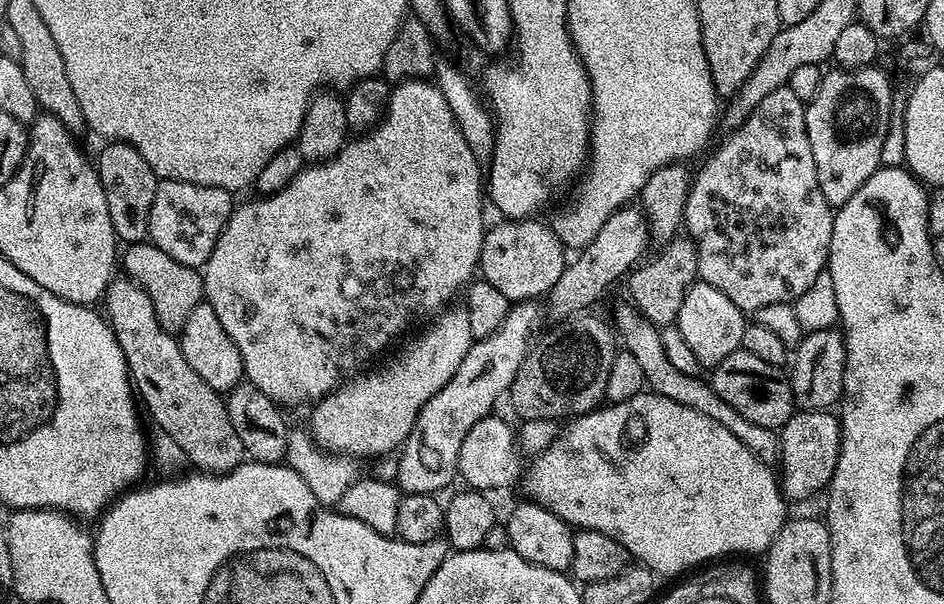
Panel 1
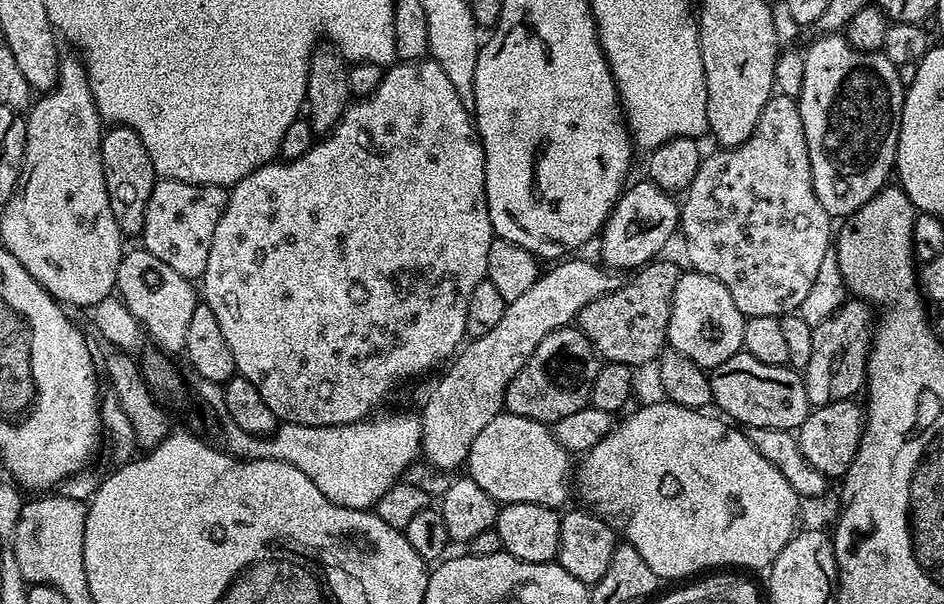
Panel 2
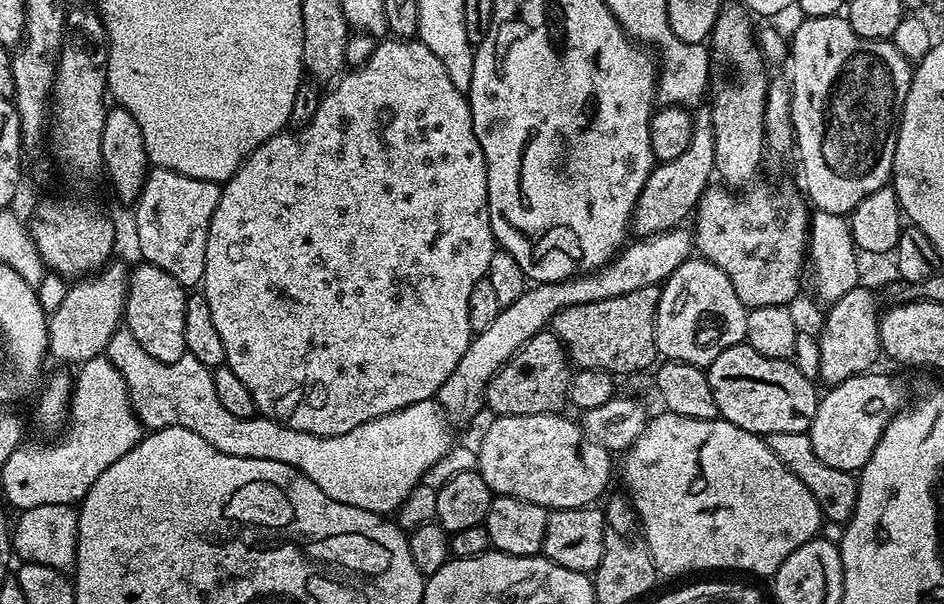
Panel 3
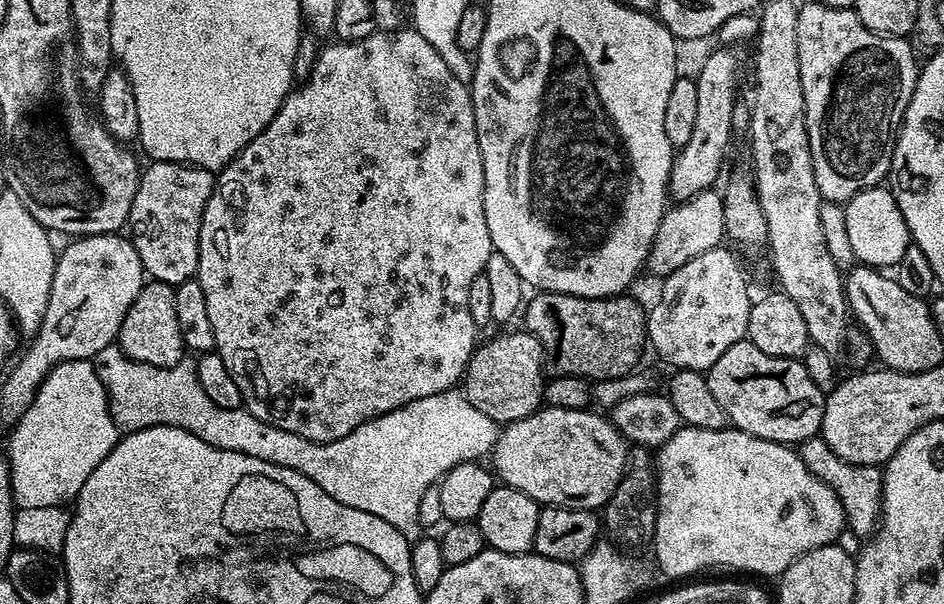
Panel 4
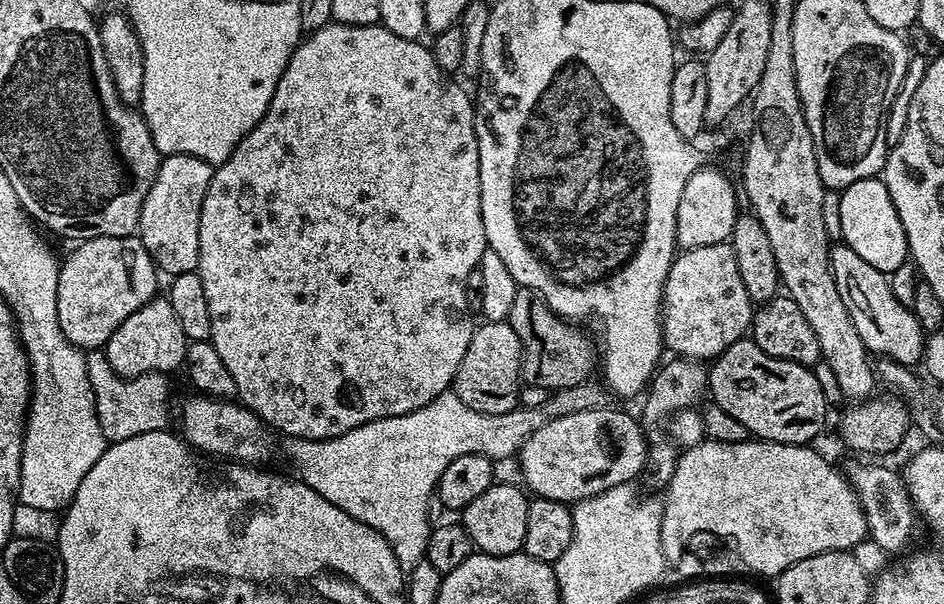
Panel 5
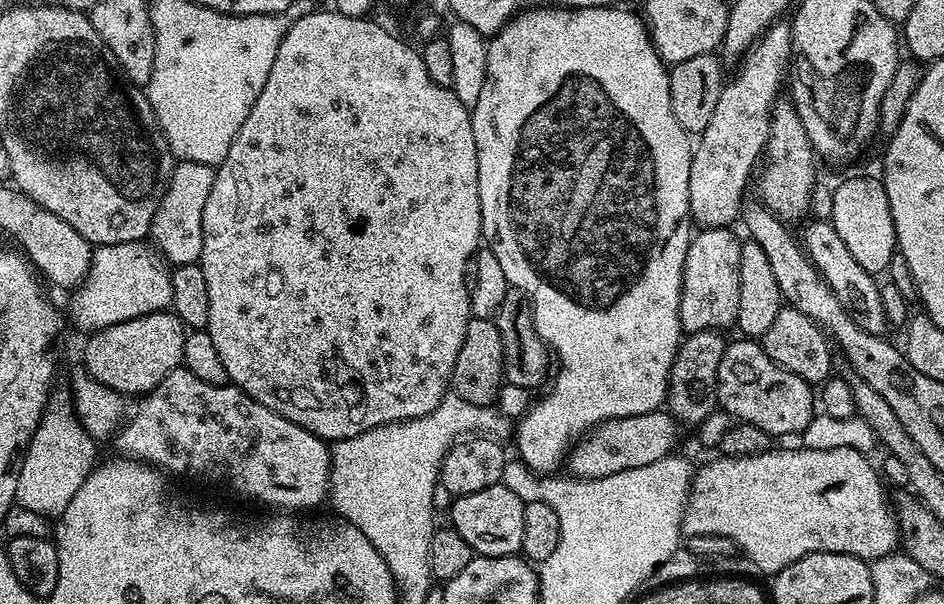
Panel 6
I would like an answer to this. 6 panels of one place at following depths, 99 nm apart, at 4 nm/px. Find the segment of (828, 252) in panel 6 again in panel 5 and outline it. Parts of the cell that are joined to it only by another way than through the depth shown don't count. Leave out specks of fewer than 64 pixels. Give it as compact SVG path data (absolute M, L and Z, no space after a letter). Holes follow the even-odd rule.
M836 243L829 251L830 266L838 294L842 294L842 303L850 310L850 322L854 322L854 330L858 330L858 338L862 338L873 357L892 359L909 366L919 365L924 359L926 331L912 313L913 309L894 298L891 279L885 273L874 270L870 262L862 262L848 244Z

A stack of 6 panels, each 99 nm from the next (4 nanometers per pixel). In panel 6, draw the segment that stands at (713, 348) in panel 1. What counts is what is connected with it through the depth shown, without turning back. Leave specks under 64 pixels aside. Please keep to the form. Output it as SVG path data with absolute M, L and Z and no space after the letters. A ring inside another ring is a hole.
M701 227L693 235L686 250L686 262L682 270L682 290L680 291L680 326L685 333L702 330L728 330L736 322L738 314L738 258L740 257L741 237L732 233L731 227Z

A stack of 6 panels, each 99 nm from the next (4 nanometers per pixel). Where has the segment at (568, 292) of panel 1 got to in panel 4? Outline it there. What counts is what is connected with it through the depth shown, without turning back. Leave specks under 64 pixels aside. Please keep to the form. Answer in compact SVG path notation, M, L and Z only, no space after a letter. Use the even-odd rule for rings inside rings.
M717 47L717 52L712 52L700 64L700 73L694 76L698 86L698 110L694 121L694 130L690 133L690 142L675 153L668 190L671 199L683 202L694 198L699 192L707 192L720 176L720 167L724 164L724 155L728 152L728 143L732 140L732 119L736 116L736 87L740 84L740 56L731 47Z

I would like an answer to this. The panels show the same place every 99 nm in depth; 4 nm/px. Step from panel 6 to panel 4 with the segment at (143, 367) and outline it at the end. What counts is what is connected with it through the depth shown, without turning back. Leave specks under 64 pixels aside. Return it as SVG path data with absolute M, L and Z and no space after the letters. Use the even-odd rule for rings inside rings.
M152 280L145 283L138 298L134 298L130 310L126 310L126 318L122 318L118 343L131 360L165 368L185 359L184 339L182 330L178 330L178 313L174 306L175 293L173 285Z

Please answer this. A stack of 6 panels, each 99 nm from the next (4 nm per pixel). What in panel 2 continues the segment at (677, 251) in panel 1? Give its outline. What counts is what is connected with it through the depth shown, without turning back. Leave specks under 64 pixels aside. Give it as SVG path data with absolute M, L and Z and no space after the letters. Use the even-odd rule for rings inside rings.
M657 258L644 265L629 280L625 279L619 288L602 298L594 298L578 315L578 327L586 334L586 338L594 347L597 353L609 364L636 364L651 365L659 357L666 347L668 339L668 323L670 322L670 310L674 290L678 286L678 278L682 275L682 268L679 268L672 260Z

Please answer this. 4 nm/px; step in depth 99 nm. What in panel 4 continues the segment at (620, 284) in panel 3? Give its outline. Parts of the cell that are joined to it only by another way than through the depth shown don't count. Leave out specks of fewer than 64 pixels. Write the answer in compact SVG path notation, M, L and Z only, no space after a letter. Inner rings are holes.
M719 191L699 192L694 198L676 202L665 211L662 222L658 226L656 240L648 255L647 271L652 271L657 278L669 276L678 266L686 266L690 258L698 258L698 254L706 254L706 250L714 250L725 243L723 195Z

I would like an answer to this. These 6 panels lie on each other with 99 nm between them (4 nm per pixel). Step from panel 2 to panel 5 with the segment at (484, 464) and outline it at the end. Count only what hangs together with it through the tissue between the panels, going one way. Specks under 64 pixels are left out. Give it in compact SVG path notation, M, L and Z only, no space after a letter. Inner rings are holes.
M607 406L546 422L526 438L518 453L523 483L532 487L536 496L569 506L614 486L633 483L643 473L648 457L648 438L641 421L636 420L628 412Z

